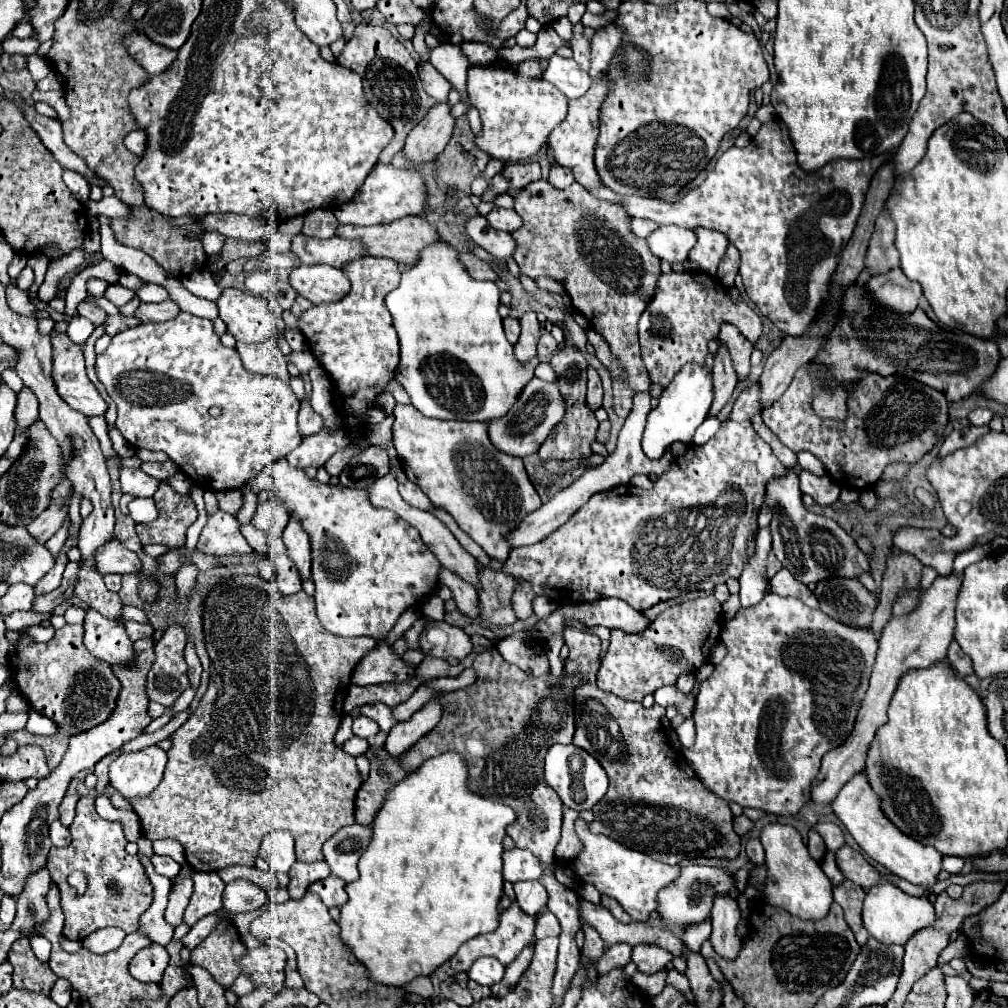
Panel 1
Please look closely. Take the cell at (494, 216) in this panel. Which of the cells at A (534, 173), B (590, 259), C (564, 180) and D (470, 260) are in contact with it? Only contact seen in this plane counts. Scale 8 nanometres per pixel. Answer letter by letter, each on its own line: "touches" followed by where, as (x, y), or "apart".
A: apart
B: touches (520, 218)
C: apart
D: apart

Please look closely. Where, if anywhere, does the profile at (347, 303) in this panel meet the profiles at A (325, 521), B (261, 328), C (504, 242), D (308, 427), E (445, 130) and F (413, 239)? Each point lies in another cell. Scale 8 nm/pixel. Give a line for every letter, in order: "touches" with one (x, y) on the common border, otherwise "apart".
A: touches (292, 465)
B: apart
C: apart
D: touches (314, 433)
E: apart
F: touches (387, 257)

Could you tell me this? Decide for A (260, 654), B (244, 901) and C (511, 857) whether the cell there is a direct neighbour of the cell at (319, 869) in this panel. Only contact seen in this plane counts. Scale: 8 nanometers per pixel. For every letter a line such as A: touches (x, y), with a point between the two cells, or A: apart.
A: touches (310, 862)
B: apart
C: apart

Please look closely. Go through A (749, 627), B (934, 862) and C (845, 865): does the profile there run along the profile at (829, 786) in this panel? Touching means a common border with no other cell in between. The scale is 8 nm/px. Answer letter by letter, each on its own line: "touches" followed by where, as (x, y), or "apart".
A: touches (853, 724)
B: touches (844, 785)
C: apart

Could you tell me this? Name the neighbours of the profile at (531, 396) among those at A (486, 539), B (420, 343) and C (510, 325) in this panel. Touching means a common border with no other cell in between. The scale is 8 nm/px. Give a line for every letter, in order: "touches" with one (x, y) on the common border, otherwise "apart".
A: touches (496, 446)
B: touches (514, 403)
C: apart

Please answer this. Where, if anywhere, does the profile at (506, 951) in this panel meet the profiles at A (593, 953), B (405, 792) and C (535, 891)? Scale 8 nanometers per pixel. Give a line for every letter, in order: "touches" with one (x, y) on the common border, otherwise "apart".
A: apart
B: touches (476, 936)
C: touches (522, 909)

